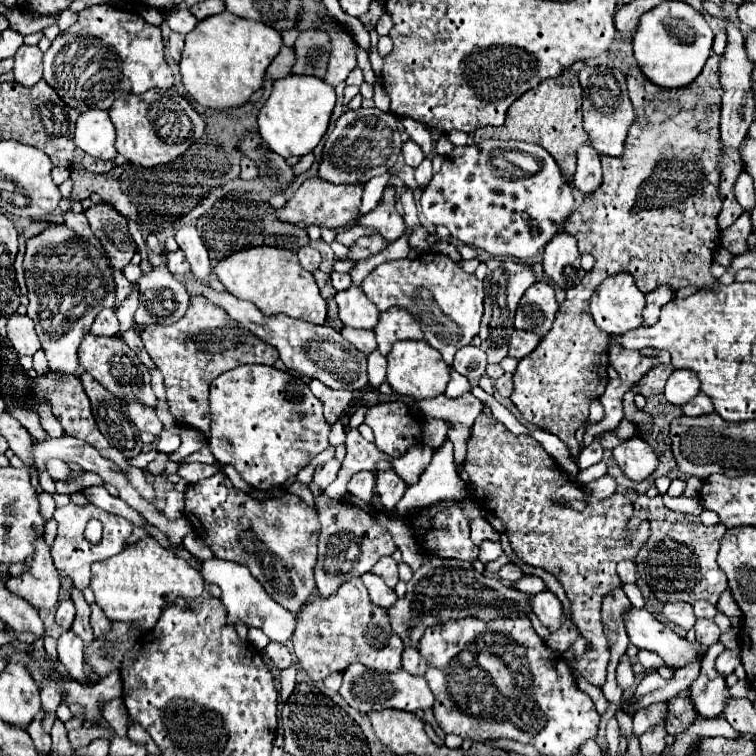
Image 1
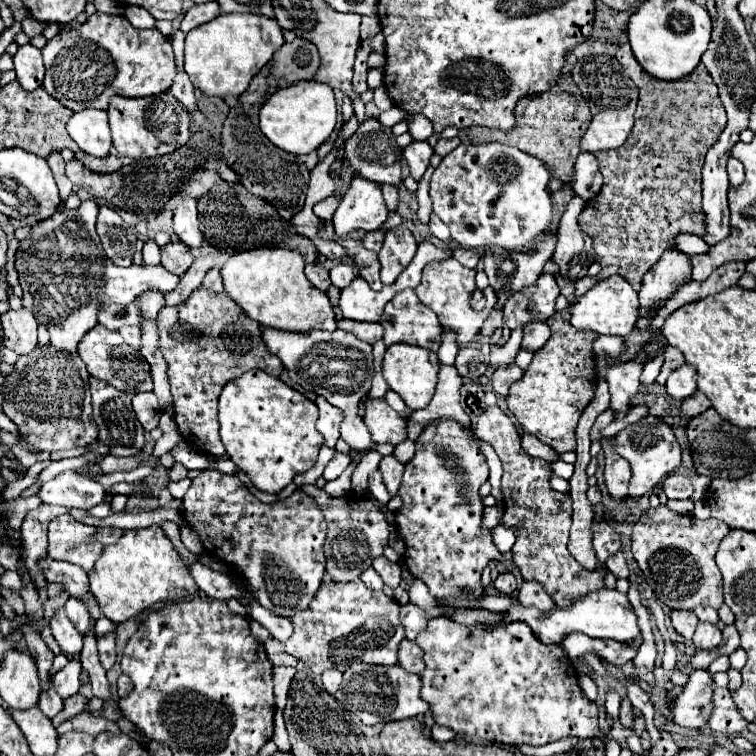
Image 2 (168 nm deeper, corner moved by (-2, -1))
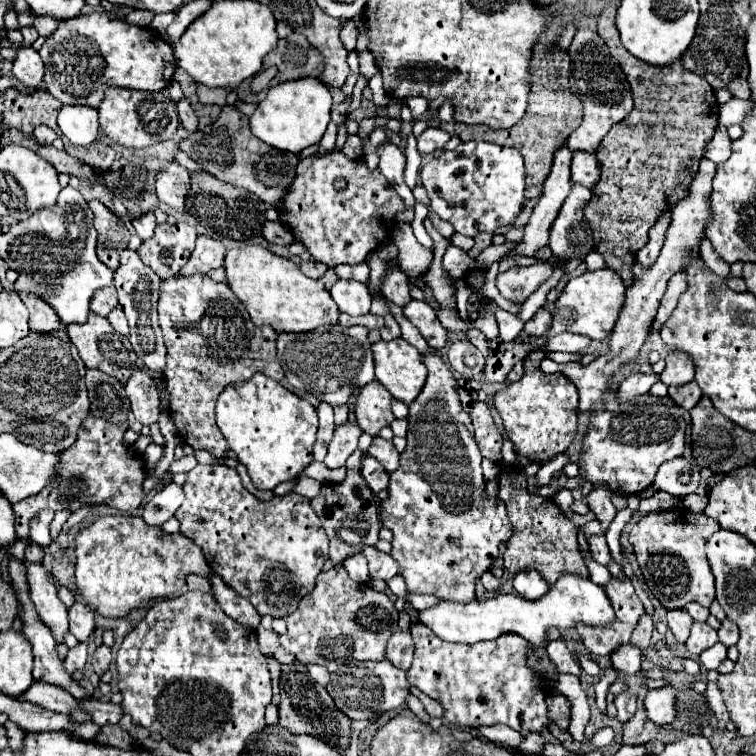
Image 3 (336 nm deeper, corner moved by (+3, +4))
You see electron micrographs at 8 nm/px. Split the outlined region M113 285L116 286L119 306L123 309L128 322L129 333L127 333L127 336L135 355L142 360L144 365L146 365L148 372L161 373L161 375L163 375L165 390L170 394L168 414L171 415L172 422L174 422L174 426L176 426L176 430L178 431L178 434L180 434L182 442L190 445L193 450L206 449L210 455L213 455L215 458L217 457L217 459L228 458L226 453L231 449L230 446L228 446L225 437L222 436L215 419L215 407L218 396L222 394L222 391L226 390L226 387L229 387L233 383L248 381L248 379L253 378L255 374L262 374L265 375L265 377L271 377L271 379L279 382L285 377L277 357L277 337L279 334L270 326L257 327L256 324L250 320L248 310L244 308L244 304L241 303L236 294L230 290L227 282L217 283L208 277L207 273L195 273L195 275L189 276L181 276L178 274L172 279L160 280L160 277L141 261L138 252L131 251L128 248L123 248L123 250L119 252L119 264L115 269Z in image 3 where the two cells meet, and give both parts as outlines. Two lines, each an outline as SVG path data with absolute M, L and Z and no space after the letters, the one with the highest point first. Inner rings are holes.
M123 248L119 252L119 264L115 269L113 285L116 286L119 306L123 309L129 326L128 340L134 353L148 368L148 372L162 373L167 365L167 350L160 330L157 306L160 277L141 261L138 252Z
M207 273L161 280L157 313L167 350L167 365L161 375L170 394L168 414L182 442L193 450L206 449L215 458L226 459L231 449L216 424L218 396L226 387L248 381L255 374L279 382L285 377L277 357L279 334L270 326L257 327L227 282L217 283Z

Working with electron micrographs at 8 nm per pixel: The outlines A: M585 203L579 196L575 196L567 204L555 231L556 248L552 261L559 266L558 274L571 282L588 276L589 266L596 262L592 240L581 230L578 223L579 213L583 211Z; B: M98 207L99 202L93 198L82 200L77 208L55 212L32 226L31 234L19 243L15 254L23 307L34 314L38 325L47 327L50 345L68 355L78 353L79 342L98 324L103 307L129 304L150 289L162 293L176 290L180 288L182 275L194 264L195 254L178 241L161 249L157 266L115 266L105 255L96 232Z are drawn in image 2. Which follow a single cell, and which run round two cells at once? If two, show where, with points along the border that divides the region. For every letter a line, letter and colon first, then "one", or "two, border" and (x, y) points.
A: one
B: two, border (160, 262), (167, 269), (181, 276)

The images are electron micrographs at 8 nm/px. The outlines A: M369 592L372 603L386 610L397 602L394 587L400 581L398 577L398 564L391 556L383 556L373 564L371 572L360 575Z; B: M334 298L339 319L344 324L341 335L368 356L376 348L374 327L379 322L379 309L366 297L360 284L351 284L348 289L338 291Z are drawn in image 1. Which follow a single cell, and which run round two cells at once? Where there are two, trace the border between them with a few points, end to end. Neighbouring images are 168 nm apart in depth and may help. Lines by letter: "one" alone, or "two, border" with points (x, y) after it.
A: two, border (370, 572), (374, 572), (392, 589)
B: two, border (344, 326), (348, 325), (373, 330)

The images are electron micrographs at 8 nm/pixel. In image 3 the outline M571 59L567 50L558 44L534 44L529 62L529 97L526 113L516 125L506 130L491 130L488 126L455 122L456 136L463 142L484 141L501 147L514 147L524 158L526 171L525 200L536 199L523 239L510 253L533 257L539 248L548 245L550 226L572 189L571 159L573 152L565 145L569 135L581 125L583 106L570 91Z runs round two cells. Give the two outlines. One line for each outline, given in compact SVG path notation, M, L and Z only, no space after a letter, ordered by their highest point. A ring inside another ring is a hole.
M534 44L529 62L529 97L526 113L516 125L506 130L491 130L488 126L455 122L456 136L463 142L484 141L501 147L514 147L524 158L526 171L525 200L537 199L542 193L544 181L550 174L554 152L566 143L569 135L581 125L583 106L570 91L569 74L571 59L567 50L558 44Z
M562 145L554 152L552 168L548 178L544 181L544 186L540 197L536 199L534 210L531 213L530 220L526 223L523 233L523 239L519 242L510 253L518 254L519 256L533 257L539 248L543 248L548 245L550 226L553 225L554 219L556 219L560 207L564 204L566 197L568 197L572 189L571 181L571 159L573 152L570 152L570 148L567 145Z

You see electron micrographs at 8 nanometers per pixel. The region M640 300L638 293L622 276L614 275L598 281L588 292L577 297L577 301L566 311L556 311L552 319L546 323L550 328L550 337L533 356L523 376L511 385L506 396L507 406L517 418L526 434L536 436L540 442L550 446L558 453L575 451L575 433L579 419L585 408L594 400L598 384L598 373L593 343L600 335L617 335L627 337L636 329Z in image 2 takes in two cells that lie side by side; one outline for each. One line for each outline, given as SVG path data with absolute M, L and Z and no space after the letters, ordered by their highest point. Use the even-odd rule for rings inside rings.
M614 275L598 281L588 292L577 297L577 301L569 308L571 325L583 331L593 331L600 335L617 335L627 337L636 329L640 300L638 293L622 276Z
M569 310L556 311L552 319L546 323L550 328L550 337L542 347L539 347L533 356L523 376L511 385L509 395L506 396L507 406L517 418L522 430L526 434L536 436L540 442L550 446L558 453L575 451L575 433L579 419L585 408L594 400L598 384L598 373L593 343L600 336L593 331L583 331L571 325Z

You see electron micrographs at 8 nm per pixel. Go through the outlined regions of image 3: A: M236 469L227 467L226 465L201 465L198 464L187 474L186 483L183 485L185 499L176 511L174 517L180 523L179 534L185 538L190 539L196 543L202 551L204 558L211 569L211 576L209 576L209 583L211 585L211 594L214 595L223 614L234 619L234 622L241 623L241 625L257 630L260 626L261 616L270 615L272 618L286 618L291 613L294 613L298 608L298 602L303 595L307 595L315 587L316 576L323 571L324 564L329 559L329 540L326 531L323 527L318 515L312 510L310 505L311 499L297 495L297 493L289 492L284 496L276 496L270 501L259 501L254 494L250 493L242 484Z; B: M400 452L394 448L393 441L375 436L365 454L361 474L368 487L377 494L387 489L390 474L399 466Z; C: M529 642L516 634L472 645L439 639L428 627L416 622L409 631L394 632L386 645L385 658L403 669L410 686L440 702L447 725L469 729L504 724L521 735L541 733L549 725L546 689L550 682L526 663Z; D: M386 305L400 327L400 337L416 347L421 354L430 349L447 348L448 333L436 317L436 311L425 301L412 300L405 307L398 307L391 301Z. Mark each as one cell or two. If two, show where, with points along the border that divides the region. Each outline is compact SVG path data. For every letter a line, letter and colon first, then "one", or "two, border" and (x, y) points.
A: two, border (212, 574), (215, 574), (237, 594), (243, 596), (261, 615)
B: two, border (366, 453), (373, 456), (389, 474)
C: two, border (409, 631), (414, 643), (414, 649), (412, 661), (407, 672)
D: two, border (403, 308), (403, 315), (417, 328), (419, 334), (432, 348)

